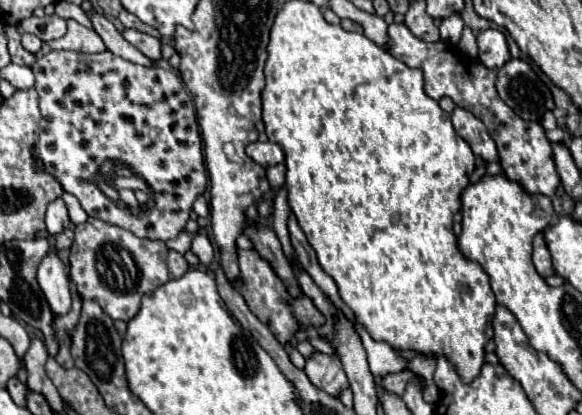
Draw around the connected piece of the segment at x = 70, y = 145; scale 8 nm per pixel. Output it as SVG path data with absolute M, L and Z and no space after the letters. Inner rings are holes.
M49 51L47 55L39 57L33 65L35 73L35 89L39 93L39 107L41 107L41 133L37 141L39 157L45 163L45 169L59 179L61 187L73 193L87 215L95 219L119 225L135 235L167 241L177 237L183 231L193 201L205 191L207 187L207 169L203 161L201 149L201 135L195 119L195 107L191 95L183 89L179 77L163 67L143 67L131 61L125 61L111 51L103 53L77 53L77 51ZM107 159L117 159L141 175L155 197L155 207L137 217L129 209L121 209L111 201L97 185L95 173Z

